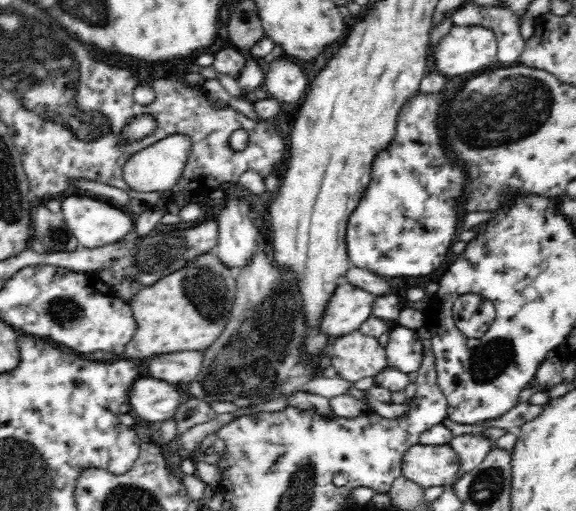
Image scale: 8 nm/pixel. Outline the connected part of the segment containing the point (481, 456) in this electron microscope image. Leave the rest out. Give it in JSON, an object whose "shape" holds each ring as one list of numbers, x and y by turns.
{"shape":[[465,433,457,437,453,436,450,444,461,458,461,469,457,473,458,476,478,466,487,457,489,451,492,451,495,442,485,433,471,433,471,435]]}

